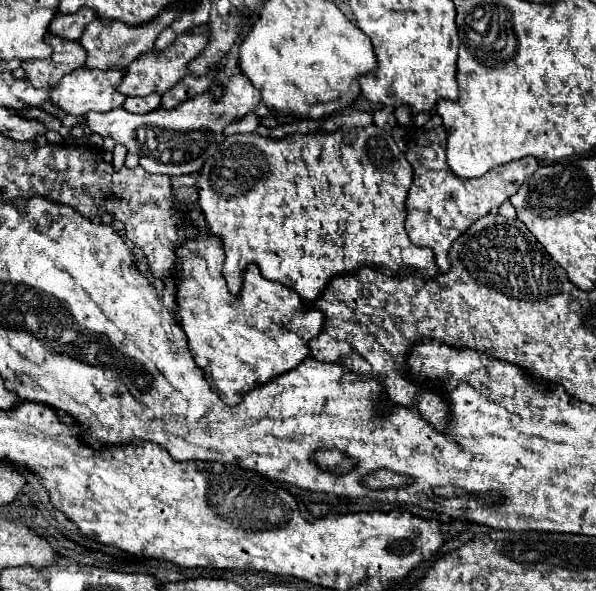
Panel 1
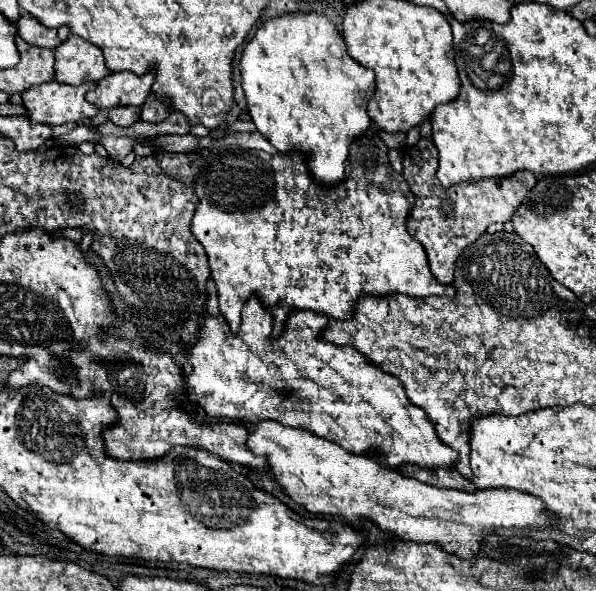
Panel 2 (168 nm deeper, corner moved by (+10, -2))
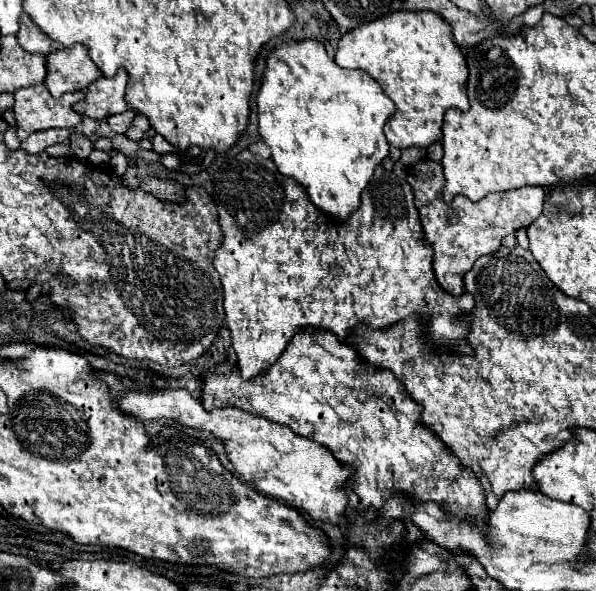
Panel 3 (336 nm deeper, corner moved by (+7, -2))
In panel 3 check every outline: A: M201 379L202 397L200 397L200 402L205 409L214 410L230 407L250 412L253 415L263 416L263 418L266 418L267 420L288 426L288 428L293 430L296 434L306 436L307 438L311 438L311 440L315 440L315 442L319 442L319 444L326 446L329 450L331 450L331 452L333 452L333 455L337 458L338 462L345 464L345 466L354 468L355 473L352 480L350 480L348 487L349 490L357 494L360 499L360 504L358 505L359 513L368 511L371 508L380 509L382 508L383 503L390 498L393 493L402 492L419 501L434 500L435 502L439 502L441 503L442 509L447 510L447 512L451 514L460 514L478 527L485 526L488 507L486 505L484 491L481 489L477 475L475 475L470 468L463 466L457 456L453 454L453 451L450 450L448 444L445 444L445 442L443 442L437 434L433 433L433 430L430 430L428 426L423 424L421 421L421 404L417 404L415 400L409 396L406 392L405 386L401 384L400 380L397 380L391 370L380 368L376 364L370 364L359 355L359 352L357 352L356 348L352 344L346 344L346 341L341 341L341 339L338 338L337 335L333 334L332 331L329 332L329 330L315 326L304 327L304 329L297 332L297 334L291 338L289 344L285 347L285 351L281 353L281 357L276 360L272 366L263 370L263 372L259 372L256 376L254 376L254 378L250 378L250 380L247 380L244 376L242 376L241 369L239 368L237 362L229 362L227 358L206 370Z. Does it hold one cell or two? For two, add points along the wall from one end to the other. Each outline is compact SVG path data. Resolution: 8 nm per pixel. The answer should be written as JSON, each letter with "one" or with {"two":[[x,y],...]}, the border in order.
{"A":"one"}

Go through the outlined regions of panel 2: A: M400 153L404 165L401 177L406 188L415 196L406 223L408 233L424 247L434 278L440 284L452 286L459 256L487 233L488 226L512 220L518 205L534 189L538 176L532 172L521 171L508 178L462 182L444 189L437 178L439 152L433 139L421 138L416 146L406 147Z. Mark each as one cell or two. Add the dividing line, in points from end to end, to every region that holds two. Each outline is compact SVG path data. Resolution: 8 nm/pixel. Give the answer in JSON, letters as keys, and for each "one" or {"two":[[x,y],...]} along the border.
{"A":"one"}

